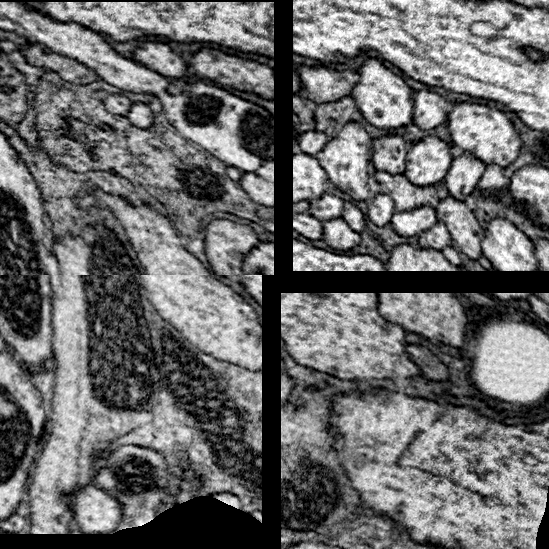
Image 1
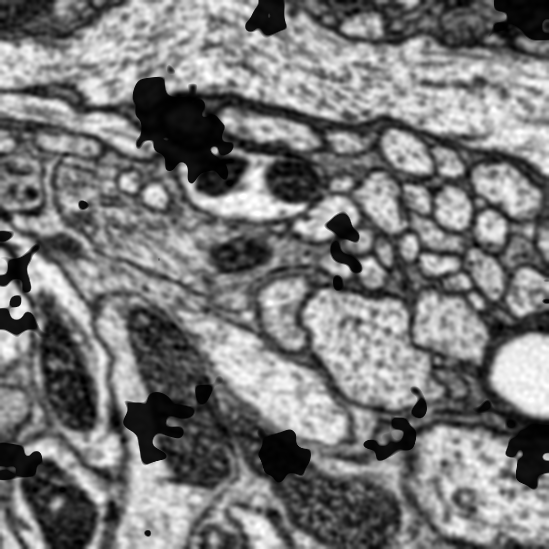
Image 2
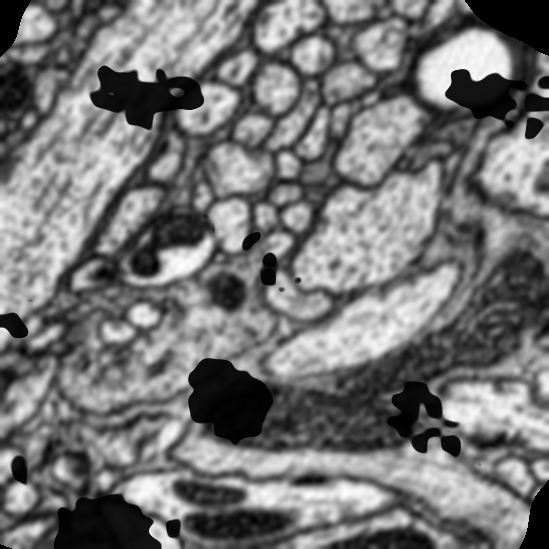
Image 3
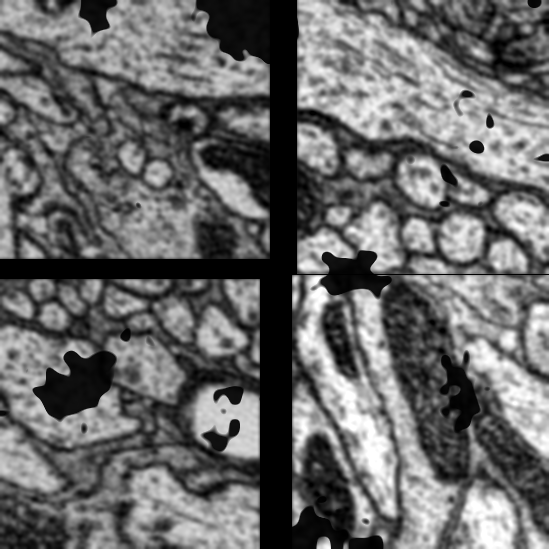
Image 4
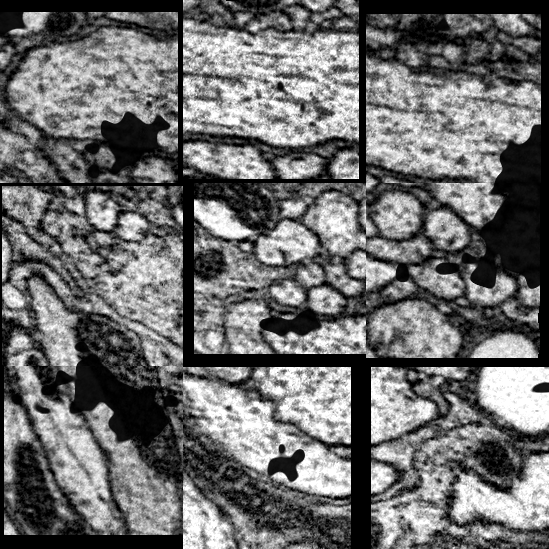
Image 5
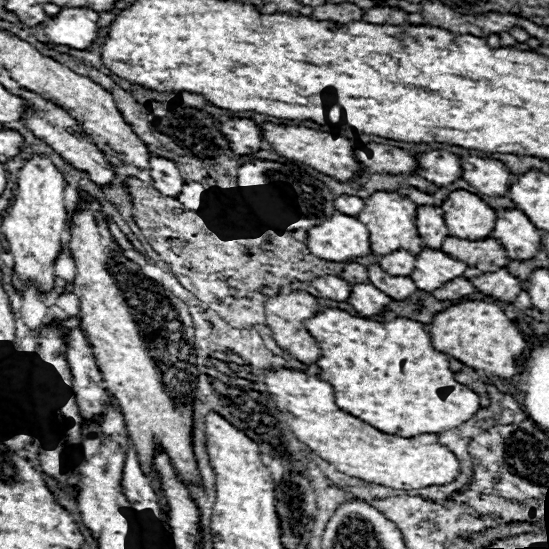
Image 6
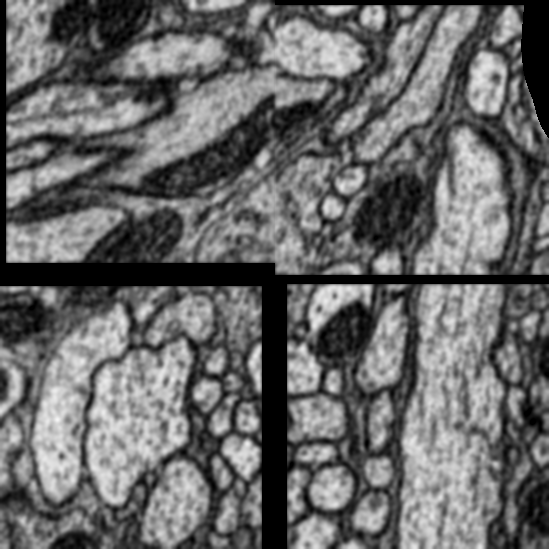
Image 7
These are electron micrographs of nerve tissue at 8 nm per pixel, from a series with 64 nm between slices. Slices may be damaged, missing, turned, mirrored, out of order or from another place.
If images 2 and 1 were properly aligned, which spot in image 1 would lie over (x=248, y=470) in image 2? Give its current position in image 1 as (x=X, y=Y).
(x=174, y=393)

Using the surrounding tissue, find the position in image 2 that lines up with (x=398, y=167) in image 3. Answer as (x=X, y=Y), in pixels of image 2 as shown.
(x=436, y=358)

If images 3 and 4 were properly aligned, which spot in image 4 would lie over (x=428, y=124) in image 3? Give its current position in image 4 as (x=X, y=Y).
(x=164, y=402)

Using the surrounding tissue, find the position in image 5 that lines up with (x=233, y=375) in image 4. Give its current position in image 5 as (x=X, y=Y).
(x=502, y=322)

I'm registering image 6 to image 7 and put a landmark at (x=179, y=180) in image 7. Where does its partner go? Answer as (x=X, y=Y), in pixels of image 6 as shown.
(x=178, y=356)

